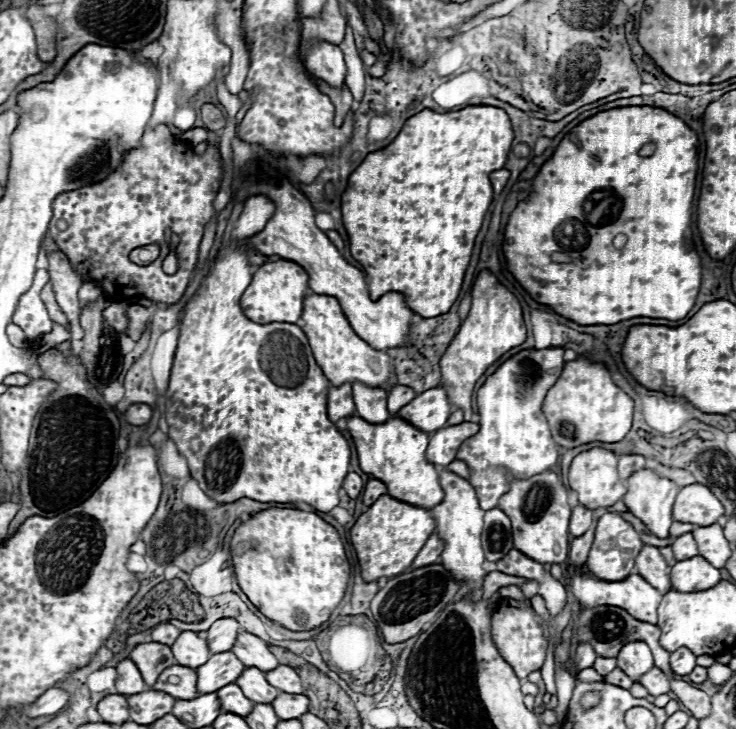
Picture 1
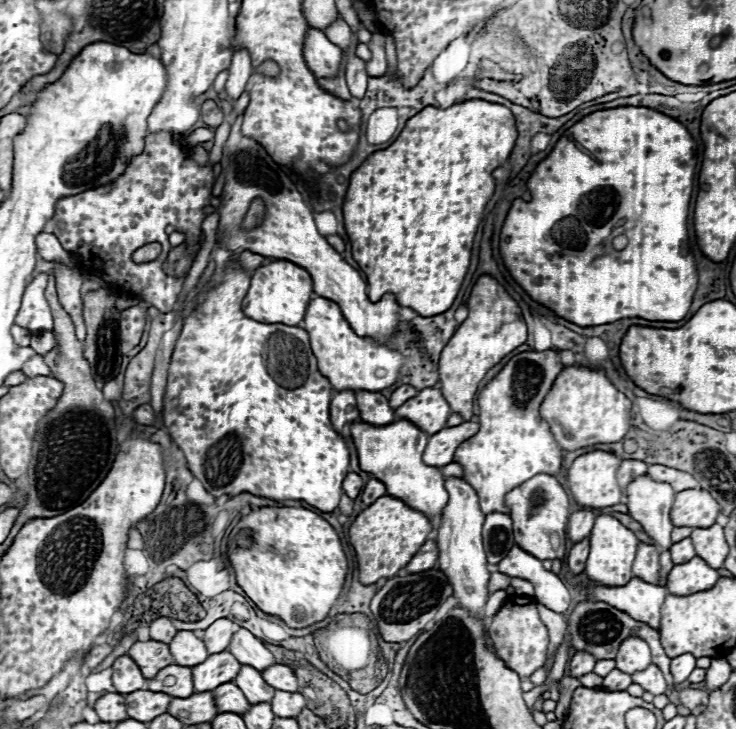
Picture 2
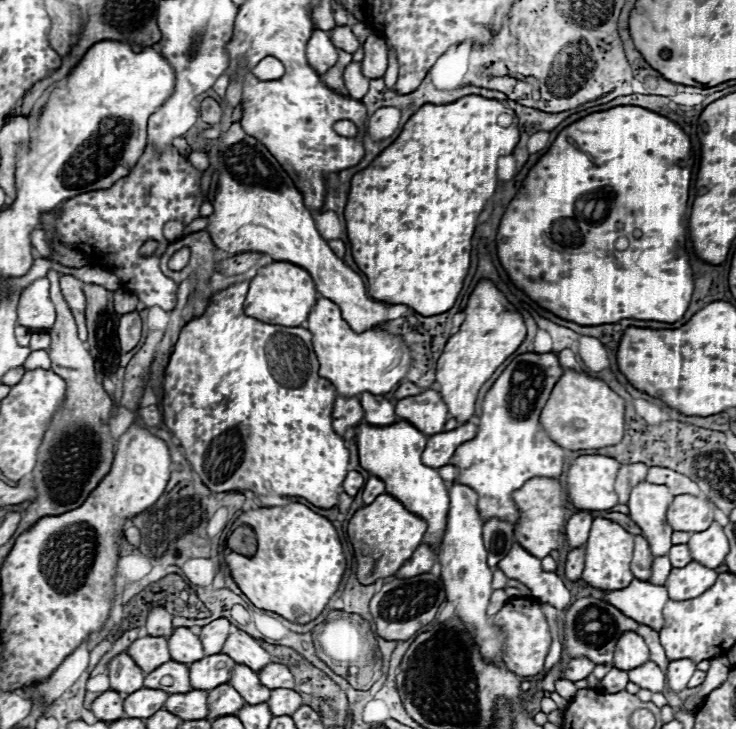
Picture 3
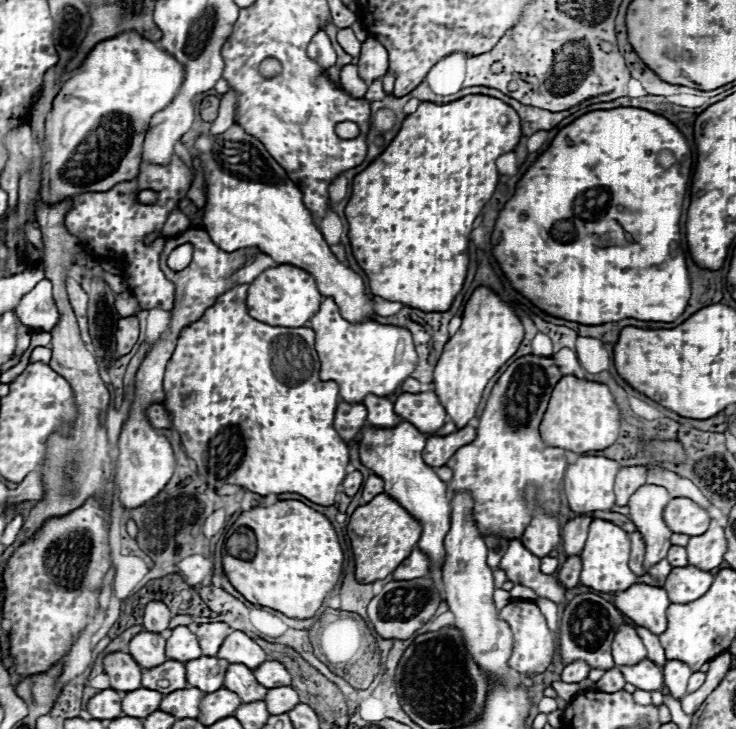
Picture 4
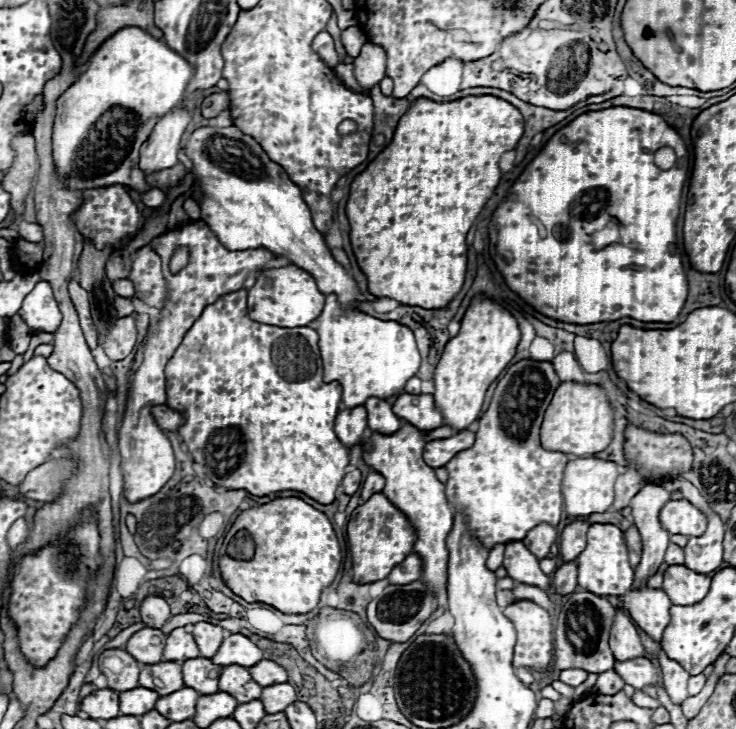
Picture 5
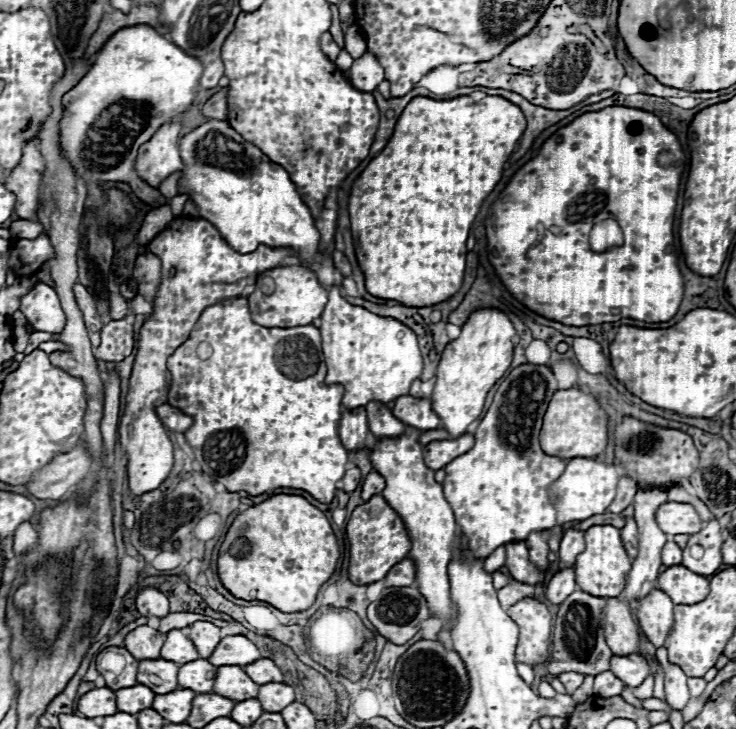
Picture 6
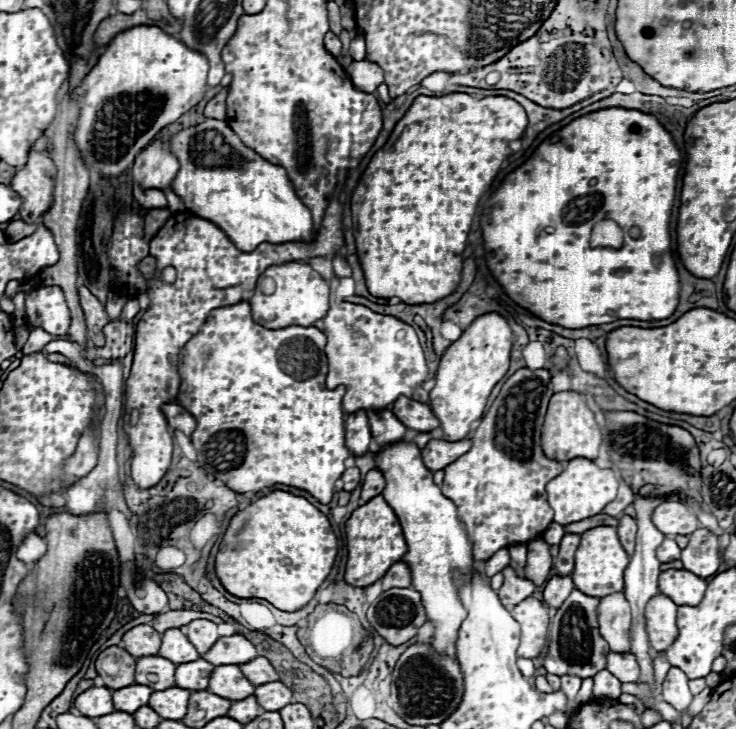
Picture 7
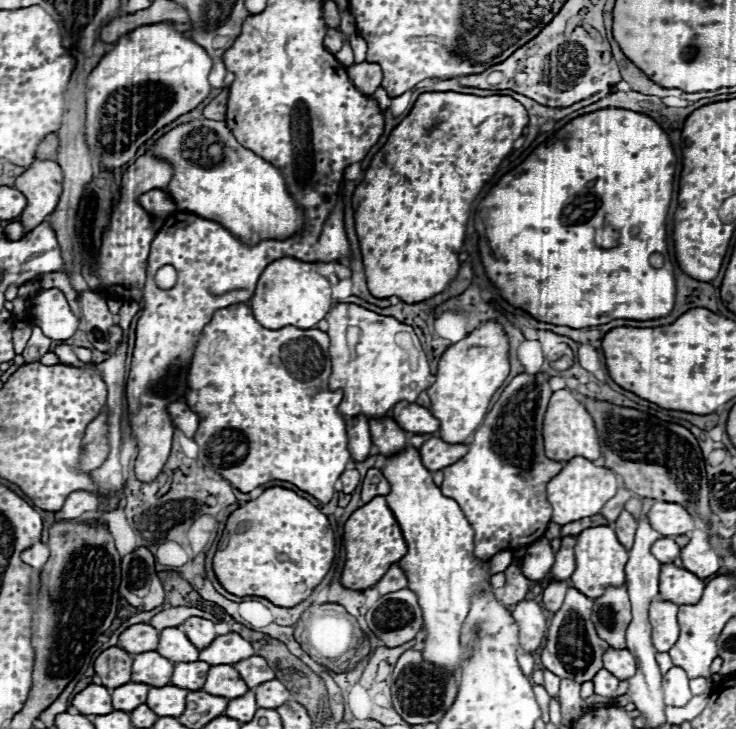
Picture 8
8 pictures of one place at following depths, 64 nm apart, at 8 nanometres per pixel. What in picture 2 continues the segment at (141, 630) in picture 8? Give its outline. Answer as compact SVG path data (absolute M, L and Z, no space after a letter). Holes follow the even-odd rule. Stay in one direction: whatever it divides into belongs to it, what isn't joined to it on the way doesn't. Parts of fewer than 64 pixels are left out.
M156 640L136 642L130 648L128 656L140 666L146 680L152 680L162 668L174 664L174 658L172 658L172 654L168 650L168 644L156 642Z

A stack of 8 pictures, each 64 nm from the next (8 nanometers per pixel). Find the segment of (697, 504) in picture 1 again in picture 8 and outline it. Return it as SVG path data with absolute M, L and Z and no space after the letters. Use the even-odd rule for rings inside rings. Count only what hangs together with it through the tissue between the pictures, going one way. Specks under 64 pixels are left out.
M656 502L648 512L648 520L662 536L680 536L696 528L694 518L676 502Z

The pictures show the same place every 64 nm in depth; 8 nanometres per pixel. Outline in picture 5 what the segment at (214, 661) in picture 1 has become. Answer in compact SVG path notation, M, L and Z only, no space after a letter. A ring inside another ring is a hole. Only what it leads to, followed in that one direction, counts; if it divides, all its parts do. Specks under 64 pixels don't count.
M192 658L182 664L184 686L198 690L200 694L216 692L222 666L216 666L210 658Z

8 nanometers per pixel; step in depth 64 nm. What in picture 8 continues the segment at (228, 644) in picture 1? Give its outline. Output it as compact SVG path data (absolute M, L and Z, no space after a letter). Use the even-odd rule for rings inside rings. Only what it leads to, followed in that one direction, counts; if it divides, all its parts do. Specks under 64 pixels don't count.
M188 618L184 624L178 626L198 650L204 650L206 646L212 644L212 640L216 638L214 632L214 622L204 620L204 618Z

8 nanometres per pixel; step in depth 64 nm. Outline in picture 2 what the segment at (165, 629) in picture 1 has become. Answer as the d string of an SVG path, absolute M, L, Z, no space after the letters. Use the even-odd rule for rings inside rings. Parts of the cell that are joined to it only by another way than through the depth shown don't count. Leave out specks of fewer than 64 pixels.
M156 618L152 624L150 624L150 636L152 636L152 640L164 640L166 644L170 644L172 642L172 638L176 636L176 628L172 626L172 622L170 622L170 618Z

